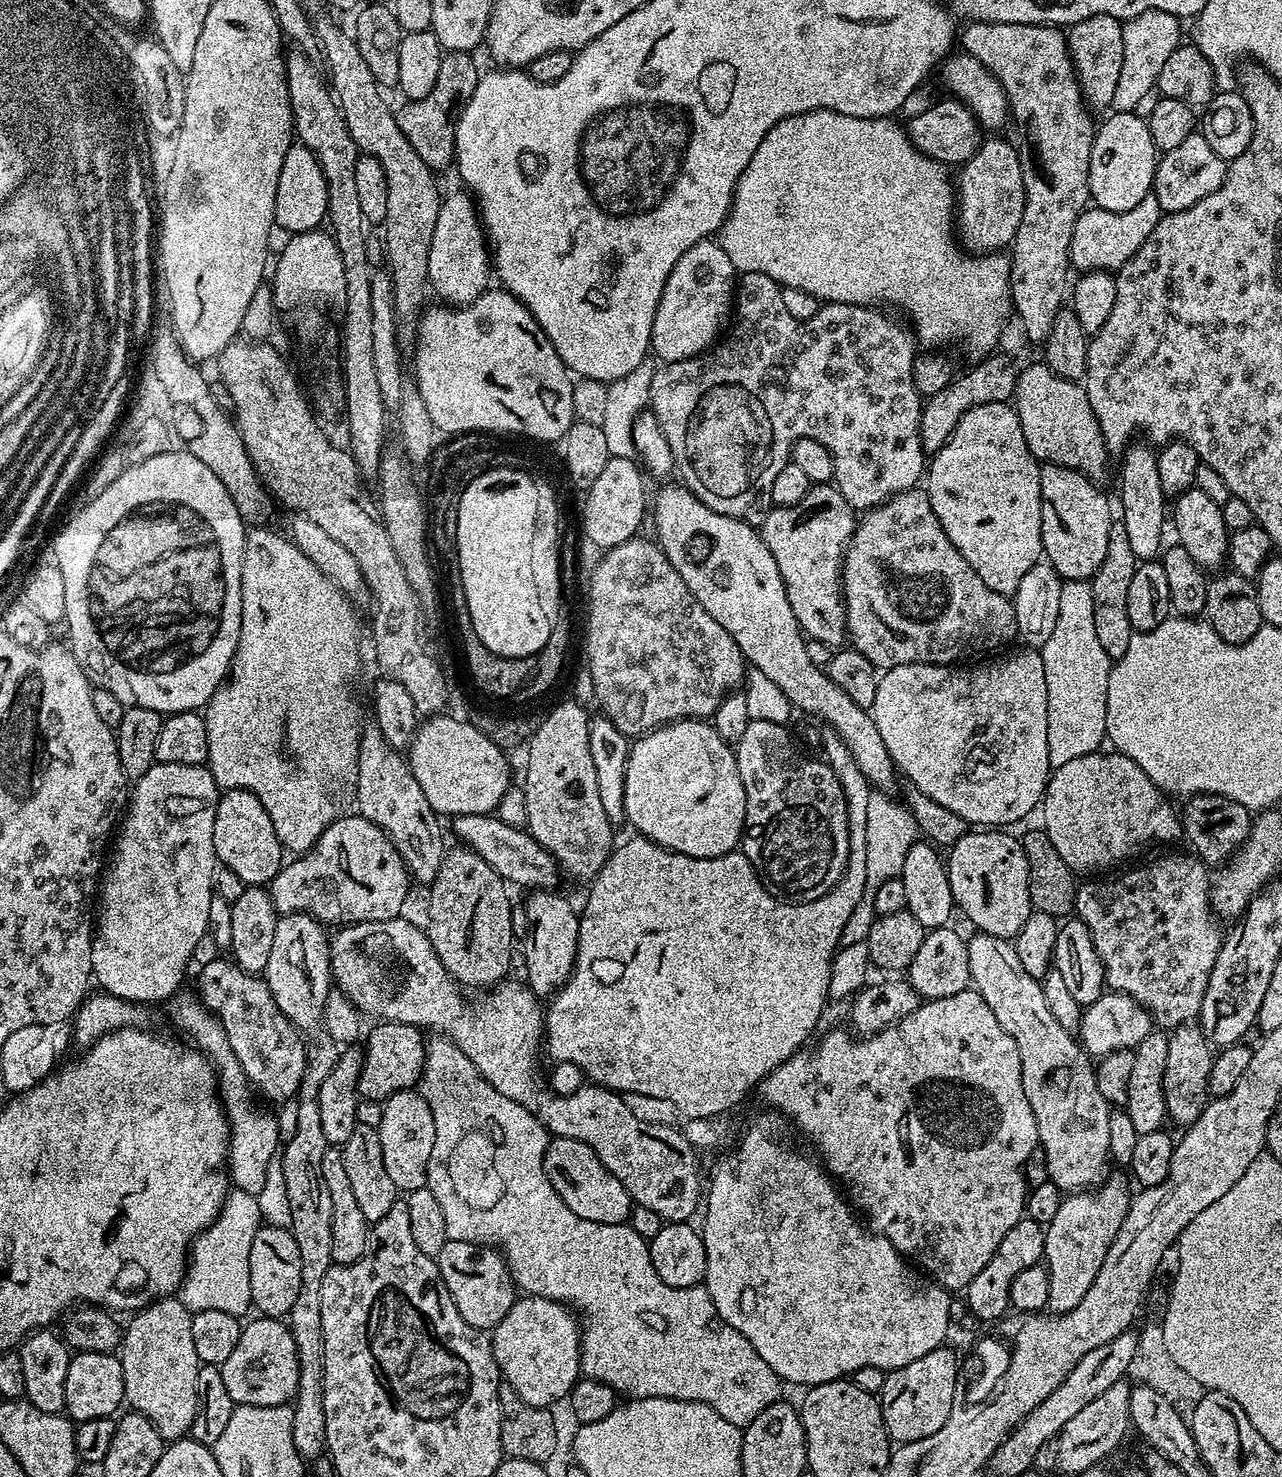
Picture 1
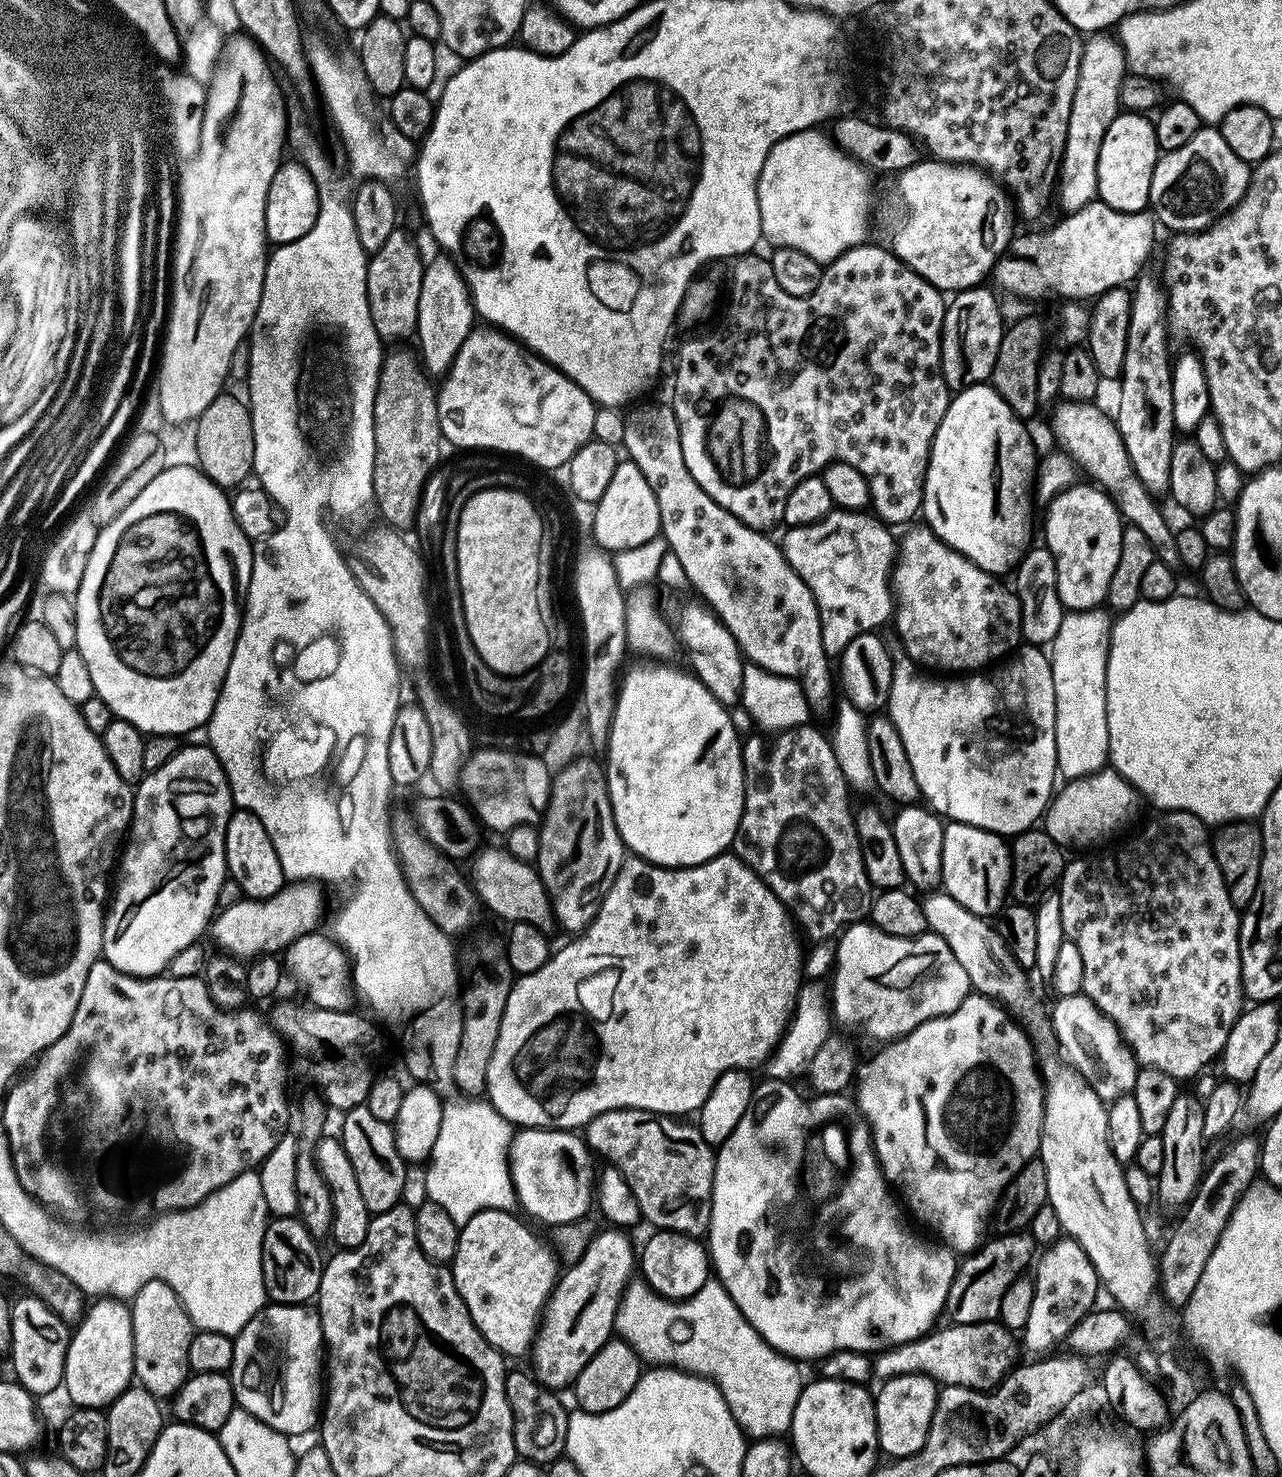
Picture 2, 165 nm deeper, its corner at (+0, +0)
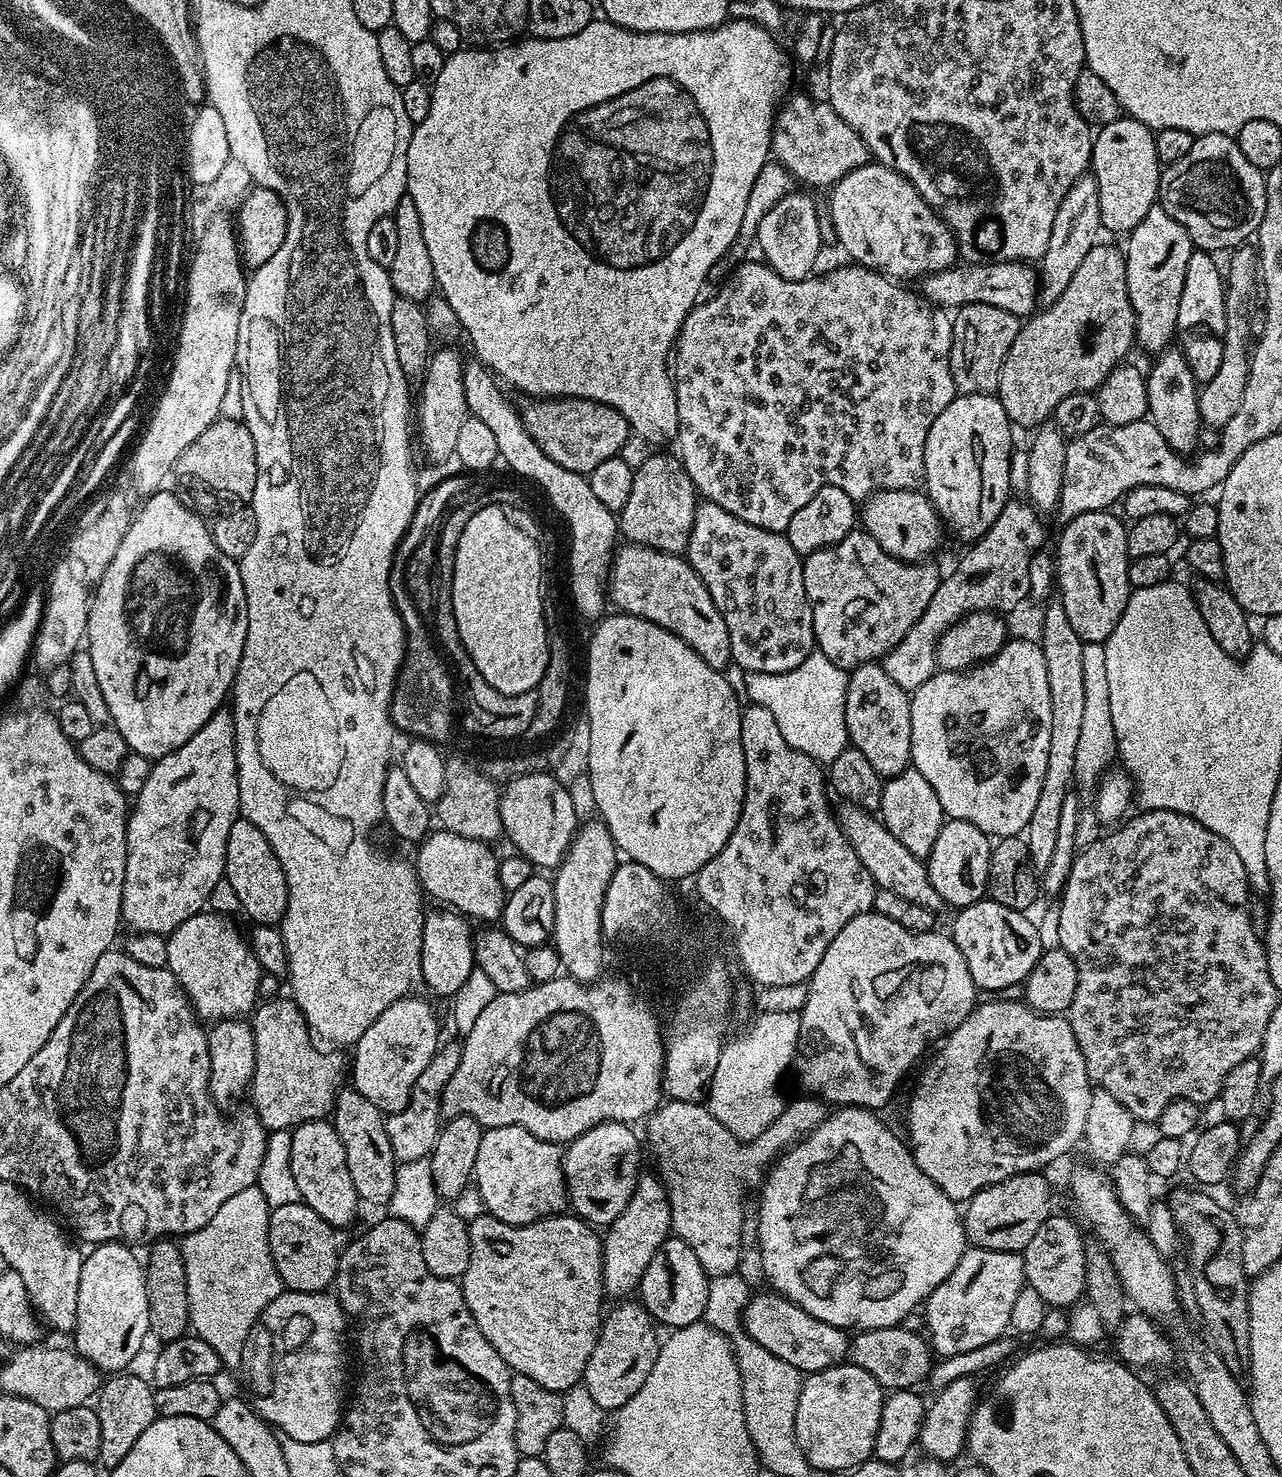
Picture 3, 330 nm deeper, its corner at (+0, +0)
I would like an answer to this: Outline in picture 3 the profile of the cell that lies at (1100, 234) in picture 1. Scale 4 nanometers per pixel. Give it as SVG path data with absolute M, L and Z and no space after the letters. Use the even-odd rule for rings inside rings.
M1015 260L997 264L957 263L955 266L923 277L922 295L945 310L955 310L967 304L998 306L1010 314L1027 318L1038 308L1038 272L1031 263Z

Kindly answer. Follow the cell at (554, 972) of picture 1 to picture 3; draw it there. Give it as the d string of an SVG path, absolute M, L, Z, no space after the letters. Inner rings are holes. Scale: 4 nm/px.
M433 831L424 837L416 852L414 867L421 889L441 905L476 920L499 921L506 903L506 891L499 881L498 856L483 840L462 838L453 832Z

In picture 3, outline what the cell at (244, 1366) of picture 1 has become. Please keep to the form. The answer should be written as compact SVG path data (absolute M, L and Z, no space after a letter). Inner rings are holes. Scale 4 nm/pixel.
M285 1290L281 1292L278 1298L274 1298L274 1302L270 1302L266 1306L266 1310L262 1310L262 1314L250 1330L248 1341L244 1347L244 1362L242 1365L242 1373L244 1372L245 1378L248 1379L248 1388L252 1391L250 1403L256 1409L256 1413L266 1423L272 1425L276 1432L290 1434L290 1438L294 1438L294 1442L331 1440L340 1426L342 1409L346 1404L346 1392L344 1396L344 1324L346 1328L346 1317L344 1311L340 1309L340 1301L336 1299L335 1295L329 1294L327 1291L289 1292Z

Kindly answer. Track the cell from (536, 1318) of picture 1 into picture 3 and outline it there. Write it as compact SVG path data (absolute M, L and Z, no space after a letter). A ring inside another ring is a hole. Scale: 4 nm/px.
M641 1175L636 1181L634 1194L630 1194L630 1202L626 1202L626 1210L622 1210L622 1214L618 1214L618 1218L614 1218L614 1222L603 1233L603 1291L609 1297L624 1298L639 1289L642 1274L646 1274L646 1266L650 1266L650 1258L658 1254L662 1242L669 1239L672 1232L672 1215L664 1183L659 1175L651 1175Z

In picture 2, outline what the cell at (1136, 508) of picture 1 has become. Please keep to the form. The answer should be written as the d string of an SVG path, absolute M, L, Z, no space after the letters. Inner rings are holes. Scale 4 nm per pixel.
M1141 275L1131 289L1132 309L1126 338L1126 358L1124 371L1118 377L1120 397L1116 400L1114 419L1126 446L1126 454L1130 454L1134 474L1138 474L1144 490L1164 494L1170 482L1170 454L1177 435L1172 393L1174 360L1171 355L1168 357L1168 297L1161 281L1148 275Z

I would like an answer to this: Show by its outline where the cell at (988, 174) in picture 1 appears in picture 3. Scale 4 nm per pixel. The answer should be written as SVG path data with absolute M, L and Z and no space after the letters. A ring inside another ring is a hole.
M875 162L863 164L858 170L850 170L850 174L846 174L846 178L842 178L837 184L833 184L827 196L828 216L832 219L833 230L836 231L836 240L844 247L844 252L848 255L845 257L847 257L849 261L862 264L870 270L880 272L883 276L895 278L900 282L912 282L908 280L914 279L915 276L917 276L917 278L923 278L935 272L941 272L942 270L953 267L953 265L957 263L958 249L956 246L956 237L953 236L951 230L948 229L947 222L941 218L936 209L931 208L931 206L920 197L918 190L914 190L914 186L911 182L908 181L902 173L894 171L893 168L888 168L885 164Z

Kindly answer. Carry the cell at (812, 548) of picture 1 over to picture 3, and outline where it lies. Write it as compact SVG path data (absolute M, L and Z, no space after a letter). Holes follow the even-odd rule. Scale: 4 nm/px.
M863 530L846 534L842 542L812 552L803 557L803 561L802 578L806 582L806 598L814 618L816 648L826 654L834 666L845 670L879 661L894 646L898 646L898 642L906 638L906 630L910 630L910 626L914 626L914 622L918 622L918 618L922 618L930 606L934 590L938 590L942 579L942 572L932 562L909 562L894 558L886 554L886 550L882 550L882 546L878 546L878 542L874 542L874 538Z

